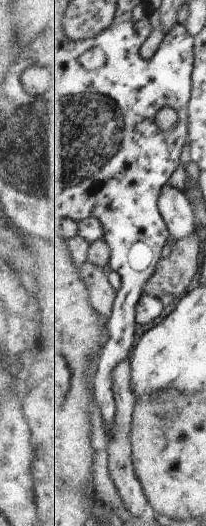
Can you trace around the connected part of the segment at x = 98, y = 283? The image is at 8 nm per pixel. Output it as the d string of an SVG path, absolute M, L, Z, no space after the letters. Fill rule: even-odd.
M82 257L81 275L90 291L91 303L106 320L106 339L109 339L107 322L113 313L117 292L110 286L108 274L102 268Z

